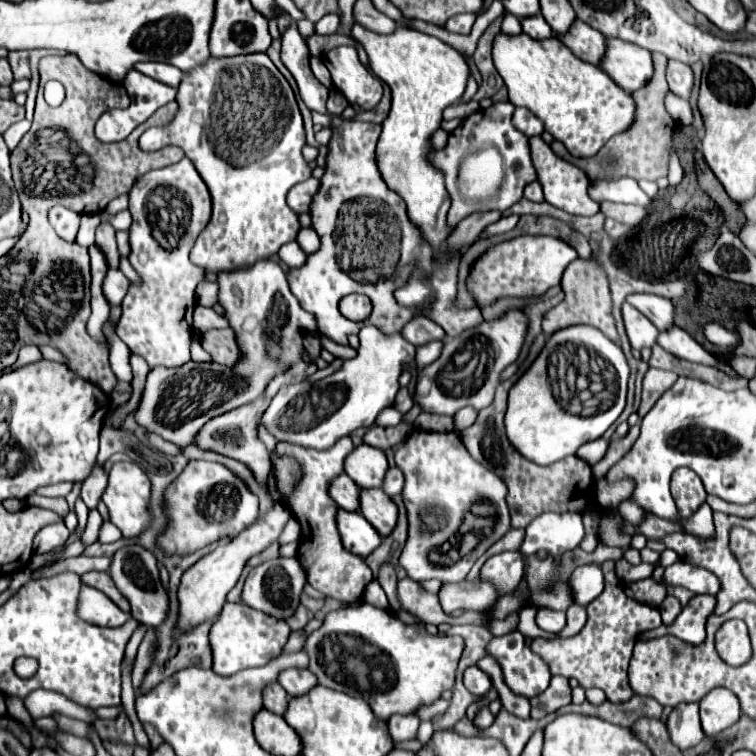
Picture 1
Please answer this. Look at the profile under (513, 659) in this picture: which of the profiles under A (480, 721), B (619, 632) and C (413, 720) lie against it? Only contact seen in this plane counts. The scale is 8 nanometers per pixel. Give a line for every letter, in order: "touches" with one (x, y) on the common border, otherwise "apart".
A: apart
B: touches (542, 659)
C: apart

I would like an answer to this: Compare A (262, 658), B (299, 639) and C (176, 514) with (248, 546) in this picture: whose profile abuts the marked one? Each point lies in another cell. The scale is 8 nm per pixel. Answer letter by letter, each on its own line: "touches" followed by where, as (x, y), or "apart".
A: touches (221, 611)
B: apart
C: touches (244, 528)

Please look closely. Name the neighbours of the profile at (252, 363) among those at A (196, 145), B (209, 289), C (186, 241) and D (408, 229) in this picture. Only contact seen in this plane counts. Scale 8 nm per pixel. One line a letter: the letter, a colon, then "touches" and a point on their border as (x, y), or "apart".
A: touches (247, 265)
B: touches (218, 292)
C: touches (170, 366)
D: touches (300, 304)

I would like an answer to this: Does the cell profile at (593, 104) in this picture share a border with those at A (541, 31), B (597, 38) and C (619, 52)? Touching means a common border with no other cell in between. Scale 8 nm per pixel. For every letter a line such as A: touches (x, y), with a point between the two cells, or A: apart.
A: touches (536, 38)
B: touches (574, 53)
C: touches (614, 79)

